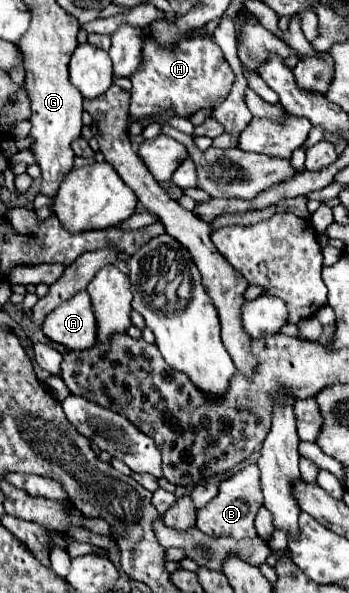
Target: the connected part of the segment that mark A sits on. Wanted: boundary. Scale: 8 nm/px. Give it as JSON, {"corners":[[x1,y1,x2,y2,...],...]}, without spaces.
{"corners":[[80,290,70,300,62,302,42,322,44,334,70,350,86,350,94,346,96,328,98,322,94,318,92,300,86,290]]}

